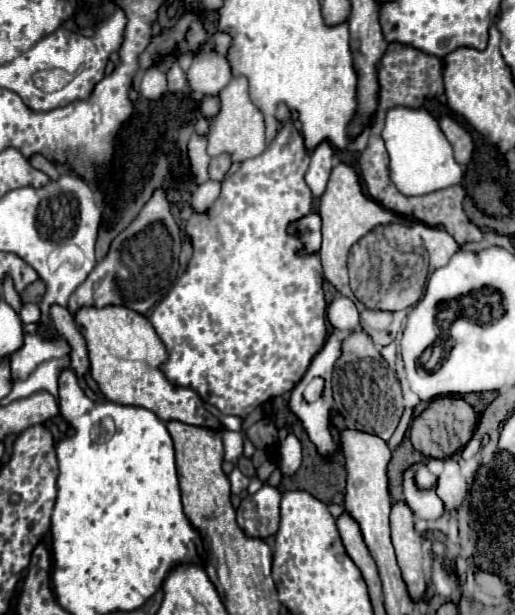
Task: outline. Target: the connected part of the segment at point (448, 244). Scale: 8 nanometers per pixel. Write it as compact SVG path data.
M424 228L424 244L430 254L430 270L442 268L448 264L448 260L454 256L454 252L460 250L456 240L442 228Z

